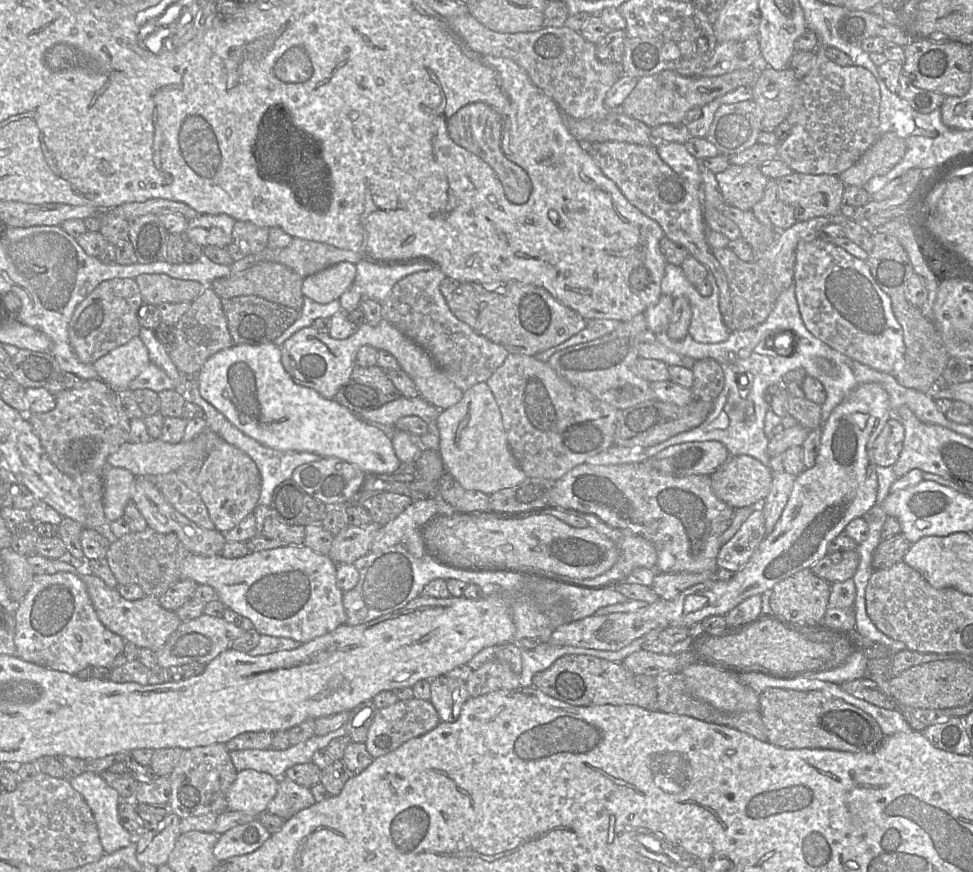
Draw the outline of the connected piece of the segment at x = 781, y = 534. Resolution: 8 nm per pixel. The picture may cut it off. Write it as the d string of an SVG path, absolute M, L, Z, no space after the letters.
M876 383L855 388L822 424L816 464L794 480L787 504L772 532L760 542L750 559L729 581L713 577L684 590L673 600L658 599L631 613L587 616L558 627L550 636L552 646L574 646L618 651L653 629L688 627L713 615L725 616L745 599L769 593L780 581L810 568L828 554L828 544L855 518L874 505L878 480L870 449L885 424L893 417L888 393Z

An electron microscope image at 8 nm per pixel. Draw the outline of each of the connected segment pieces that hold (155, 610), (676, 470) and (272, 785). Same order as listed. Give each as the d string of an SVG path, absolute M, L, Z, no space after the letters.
M49 559L47 574L69 572L77 574L85 583L88 595L101 623L111 632L121 636L125 642L135 644L138 648L159 650L181 624L175 611L164 609L157 597L144 596L140 600L129 601L123 598L117 588L110 588L99 577L93 574L79 574L70 564L58 559Z
M719 441L685 442L670 446L642 463L668 475L685 477L711 475L730 457Z
M253 769L239 771L226 793L227 809L261 814L275 797L279 780Z

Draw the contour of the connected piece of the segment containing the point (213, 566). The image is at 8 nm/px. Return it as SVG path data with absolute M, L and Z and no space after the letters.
M305 545L284 546L250 552L233 559L220 554L210 557L188 554L180 567L180 579L191 579L198 585L213 587L218 600L227 608L250 619L261 635L291 638L304 644L346 624L343 591L337 586L337 567L328 555L316 553Z

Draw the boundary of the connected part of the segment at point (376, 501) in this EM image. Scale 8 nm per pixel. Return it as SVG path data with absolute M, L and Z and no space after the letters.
M382 493L363 503L374 523L381 526L393 521L414 502L408 496L397 493Z

